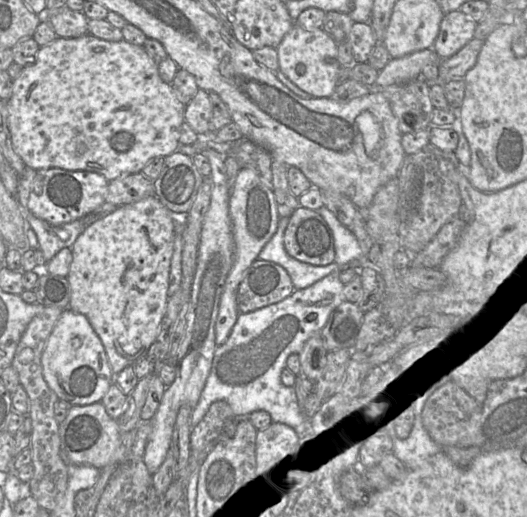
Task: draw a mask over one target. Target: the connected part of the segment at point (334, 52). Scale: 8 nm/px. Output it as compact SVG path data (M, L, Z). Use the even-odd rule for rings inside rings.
M294 24L276 48L279 70L296 86L313 97L331 97L339 83L338 43L322 28Z

